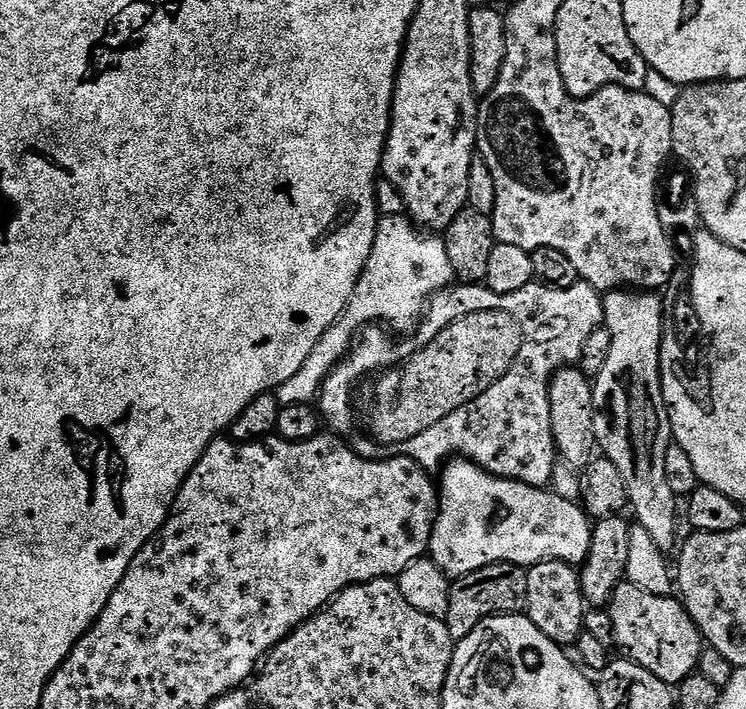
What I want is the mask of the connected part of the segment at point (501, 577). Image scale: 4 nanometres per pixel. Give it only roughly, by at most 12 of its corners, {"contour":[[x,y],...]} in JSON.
{"contour":[[491,564],[451,581],[446,623],[459,642],[491,616],[516,614],[528,574]]}

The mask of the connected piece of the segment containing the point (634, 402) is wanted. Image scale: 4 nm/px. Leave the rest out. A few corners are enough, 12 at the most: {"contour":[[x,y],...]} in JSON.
{"contour":[[604,296],[594,434],[635,523],[677,547],[660,381],[665,301]]}

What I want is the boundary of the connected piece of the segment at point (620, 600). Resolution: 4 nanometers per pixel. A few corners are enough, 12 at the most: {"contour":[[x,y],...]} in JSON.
{"contour":[[621,582],[611,643],[678,686],[706,641],[675,595]]}

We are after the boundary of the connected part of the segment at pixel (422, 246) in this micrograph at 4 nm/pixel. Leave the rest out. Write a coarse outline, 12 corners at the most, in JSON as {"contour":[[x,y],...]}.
{"contour":[[380,216],[346,310],[280,405],[313,403],[361,330],[411,333],[453,280],[439,235]]}

